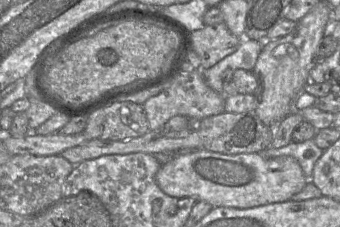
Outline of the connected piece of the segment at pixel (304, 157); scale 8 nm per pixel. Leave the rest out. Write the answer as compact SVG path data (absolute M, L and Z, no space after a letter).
M310 139L300 143L291 142L278 149L269 147L258 154L269 157L290 156L295 158L306 178L311 181L314 165L323 154L323 150L315 144L314 139Z

